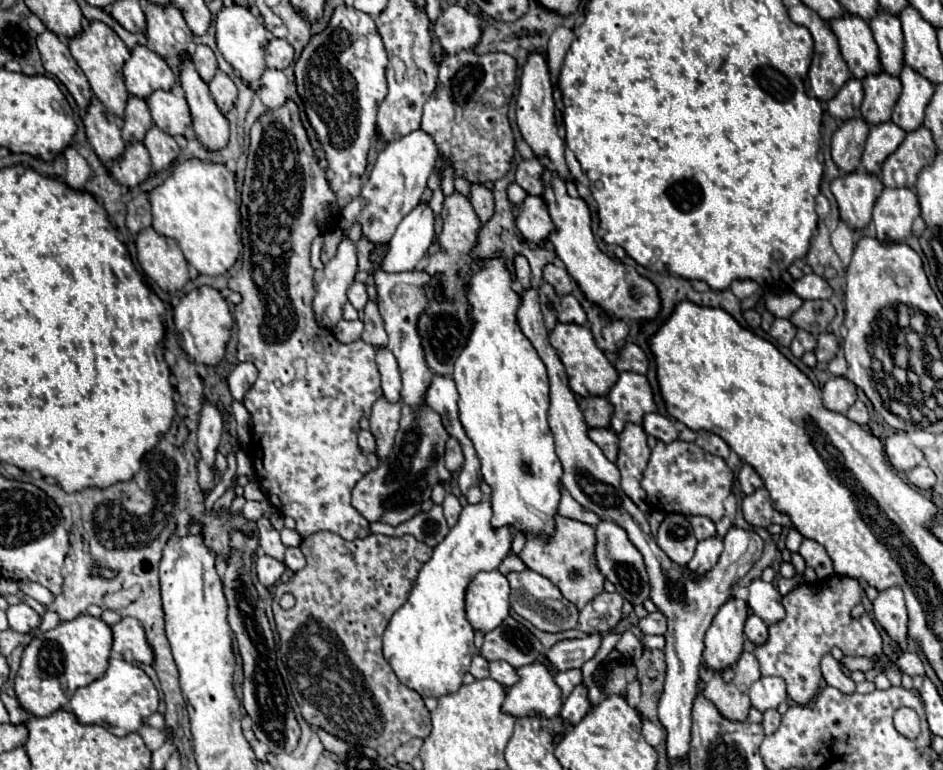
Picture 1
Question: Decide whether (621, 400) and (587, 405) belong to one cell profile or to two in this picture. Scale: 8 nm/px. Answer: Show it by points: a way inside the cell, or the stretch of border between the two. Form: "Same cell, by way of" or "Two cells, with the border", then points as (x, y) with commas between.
Two cells, with the border (607, 396), (608, 400), (612, 403), (614, 409), (614, 413), (612, 414), (611, 419), (611, 429)

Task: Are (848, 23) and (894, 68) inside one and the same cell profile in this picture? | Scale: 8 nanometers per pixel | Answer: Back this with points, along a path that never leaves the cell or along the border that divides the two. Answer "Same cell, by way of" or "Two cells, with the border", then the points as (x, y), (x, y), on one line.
Two cells, with the border (868, 21), (874, 40), (878, 45), (880, 62), (883, 69)

